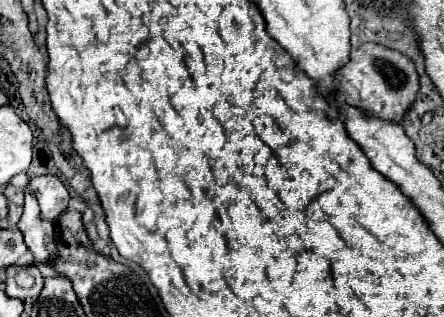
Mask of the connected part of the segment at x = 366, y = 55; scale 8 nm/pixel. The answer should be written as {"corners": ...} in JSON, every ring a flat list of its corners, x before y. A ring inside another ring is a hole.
{"corners":[[363,43,361,47,353,49,349,63,337,71,337,93,343,101,369,111,375,117,395,123,401,123,401,117,415,101,417,89,419,75,415,63,407,55,401,55,399,51,393,51,379,43]]}

